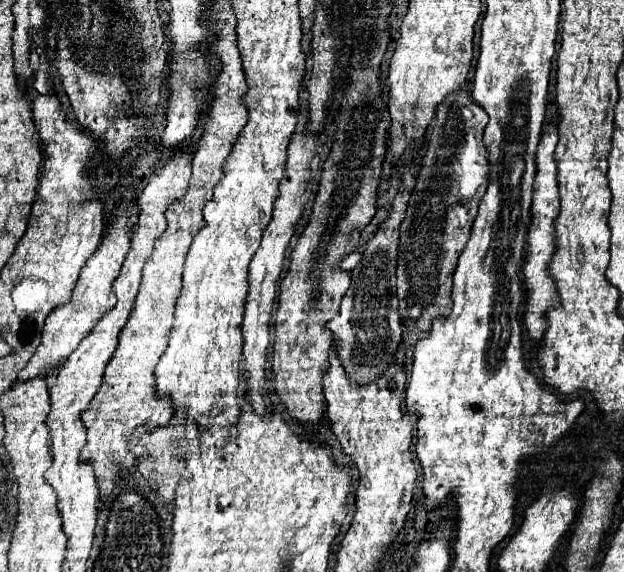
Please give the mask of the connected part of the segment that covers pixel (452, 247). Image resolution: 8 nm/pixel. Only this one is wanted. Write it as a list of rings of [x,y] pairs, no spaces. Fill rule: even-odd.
[[[459,89],[449,93],[437,107],[435,119],[429,127],[429,139],[423,155],[423,167],[417,177],[417,187],[411,195],[407,215],[401,223],[401,239],[399,239],[399,259],[397,259],[397,299],[399,299],[399,315],[403,325],[417,333],[419,337],[431,331],[431,321],[435,317],[447,317],[451,313],[451,289],[453,289],[453,273],[463,251],[465,243],[471,235],[471,225],[477,215],[479,201],[487,191],[487,175],[489,161],[487,149],[483,145],[483,129],[489,117],[483,109],[473,101],[467,89]]]

